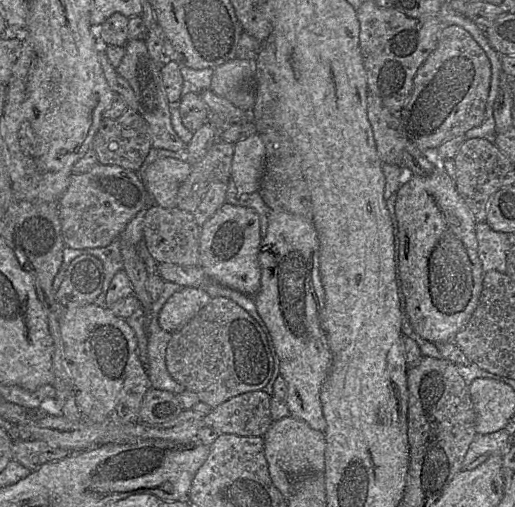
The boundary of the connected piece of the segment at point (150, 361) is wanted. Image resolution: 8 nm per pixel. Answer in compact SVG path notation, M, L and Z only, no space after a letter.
M164 282L163 291L157 301L152 303L149 314L149 326L145 328L145 315L142 308L138 308L129 318L128 325L135 333L138 345L138 354L143 356L143 365L150 380L150 386L158 390L167 390L174 394L185 391L185 387L175 381L169 374L165 355L167 345L173 333L164 331L158 322L158 315L166 301L177 291L180 286L171 282Z

